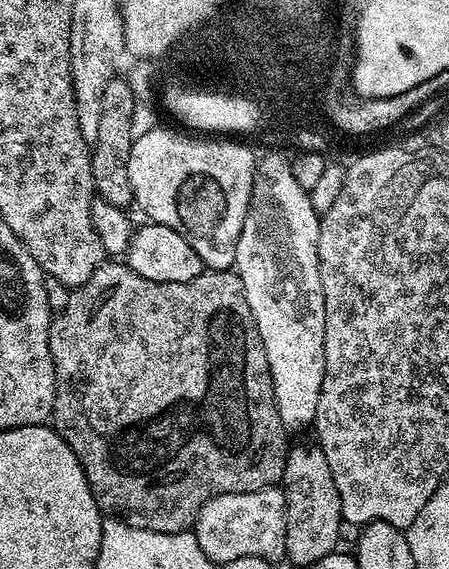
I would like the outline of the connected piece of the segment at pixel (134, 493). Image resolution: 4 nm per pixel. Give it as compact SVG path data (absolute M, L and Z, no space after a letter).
M106 260L96 269L94 276L86 280L86 284L71 291L69 303L53 317L48 343L56 373L50 422L60 439L72 449L78 464L82 464L90 492L105 515L118 518L134 528L173 534L189 529L201 508L214 496L254 492L281 481L290 447L289 435L278 416L266 348L262 344L262 336L258 336L250 304L246 304L242 280L236 275L235 269L205 269L204 273L194 276L194 280L170 284L146 280L146 276L138 276L138 272L131 270L123 261Z

